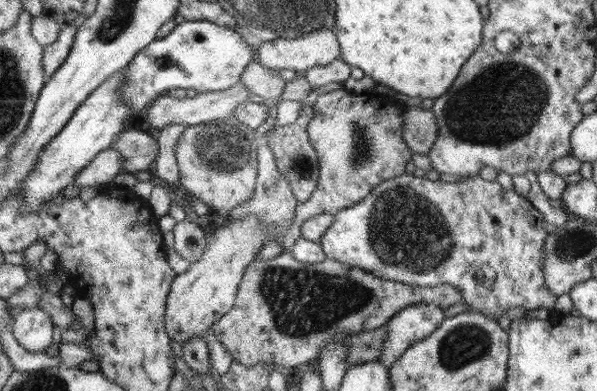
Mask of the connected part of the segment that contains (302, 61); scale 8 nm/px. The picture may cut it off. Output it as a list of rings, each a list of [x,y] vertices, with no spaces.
[[[319,29],[294,39],[275,38],[258,42],[258,45],[256,59],[271,71],[306,71],[315,66],[329,65],[340,58],[337,37],[329,29]]]

